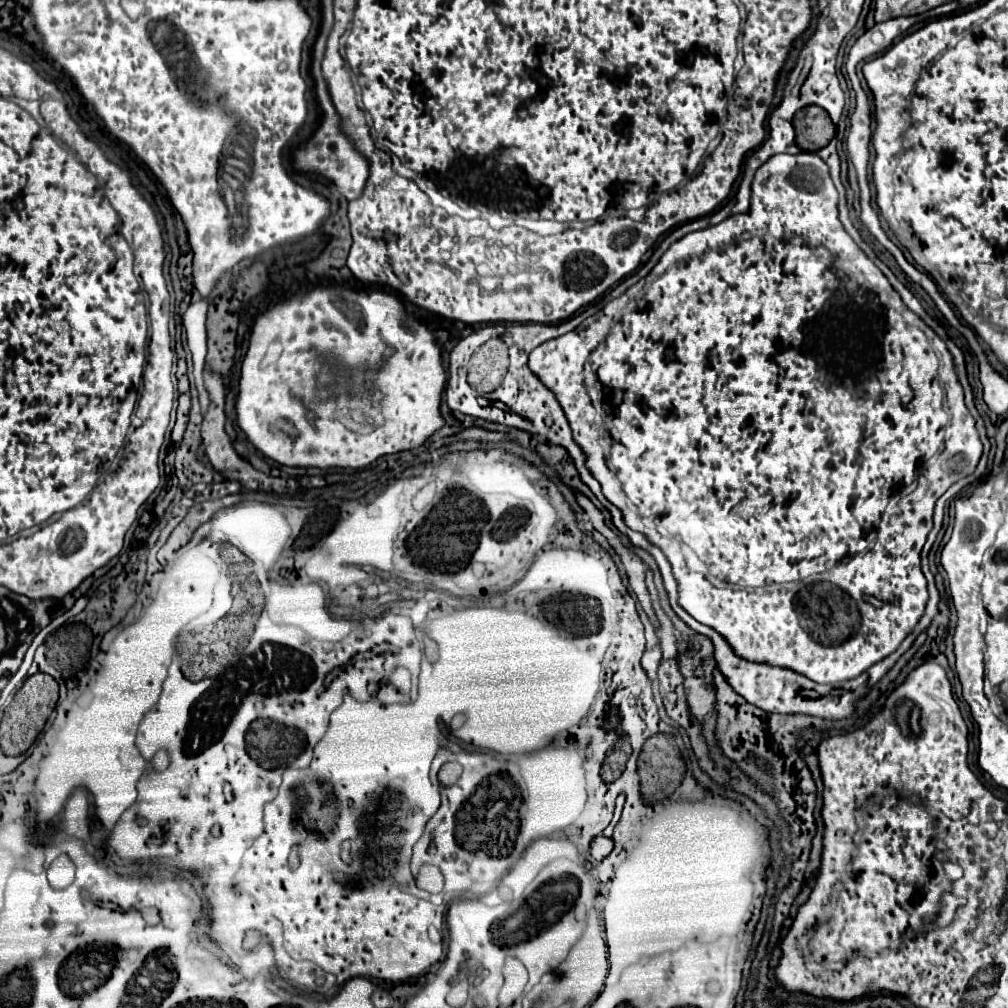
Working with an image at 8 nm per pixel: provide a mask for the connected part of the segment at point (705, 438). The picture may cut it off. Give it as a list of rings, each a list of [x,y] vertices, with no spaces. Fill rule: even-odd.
[[[817,153],[773,155],[767,159],[755,171],[751,183],[751,207],[747,213],[731,215],[715,227],[693,231],[675,241],[653,267],[651,279],[647,275],[621,297],[609,301],[597,312],[597,319],[588,317],[575,331],[535,347],[529,355],[529,369],[561,399],[561,407],[573,427],[573,437],[585,447],[585,453],[589,455],[589,471],[593,471],[595,479],[601,483],[603,495],[621,509],[623,519],[631,529],[645,533],[649,541],[657,543],[667,555],[681,587],[681,607],[697,621],[719,631],[743,659],[789,667],[815,683],[841,683],[859,677],[863,671],[891,655],[923,617],[929,593],[927,579],[921,571],[921,549],[933,527],[933,507],[953,483],[975,471],[983,455],[983,445],[975,429],[975,419],[963,403],[963,389],[957,381],[953,357],[945,342],[905,307],[887,277],[847,235],[837,217],[835,185],[831,183],[827,165]],[[603,437],[613,439],[613,445],[605,447]],[[877,527],[891,527],[891,535],[877,537]],[[818,581],[819,587],[811,587],[811,591],[817,593],[809,593],[805,585]],[[821,581],[841,587],[851,601],[823,601],[823,591],[819,591]],[[869,595],[879,597],[883,603],[879,607],[869,603]],[[815,607],[825,607],[825,623],[829,623],[829,631],[821,629],[821,611],[817,617]]]

